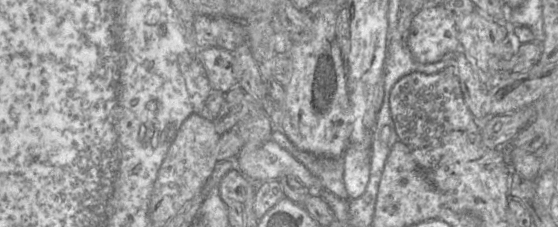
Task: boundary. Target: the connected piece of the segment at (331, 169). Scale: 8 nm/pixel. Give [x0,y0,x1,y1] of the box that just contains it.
[271,128,348,200]

